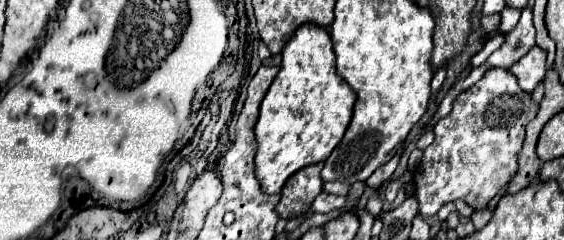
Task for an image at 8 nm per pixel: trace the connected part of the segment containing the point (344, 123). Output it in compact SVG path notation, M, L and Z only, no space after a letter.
M315 24L297 28L281 56L281 70L261 102L255 124L255 176L267 194L279 194L289 176L303 166L323 162L333 152L349 126L355 104L355 92L335 72L333 42L323 28Z

